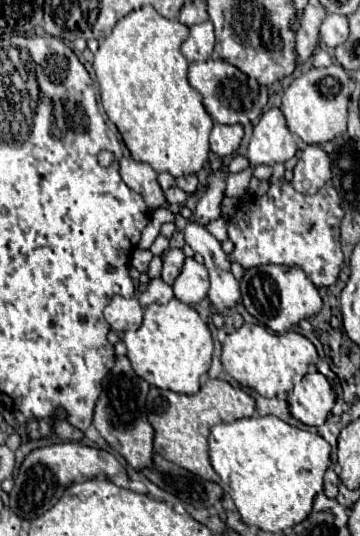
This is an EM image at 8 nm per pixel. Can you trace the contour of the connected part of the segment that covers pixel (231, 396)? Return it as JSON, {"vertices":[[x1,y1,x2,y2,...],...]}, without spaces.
{"vertices":[[208,378,196,394,176,394,172,390,160,390,152,386,148,392,146,410,148,422,154,428,154,450,160,456,204,480,220,482,220,476,216,476,208,460,210,430,218,422,234,422,238,418,252,416,256,410,256,402,242,388,234,388,226,380]]}

